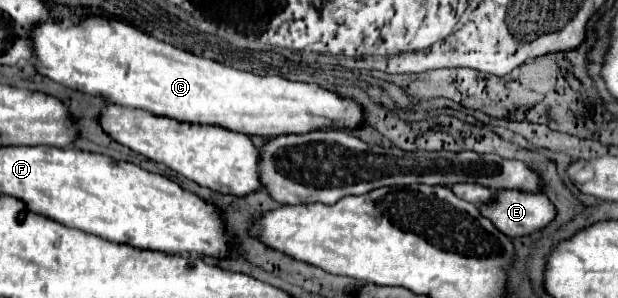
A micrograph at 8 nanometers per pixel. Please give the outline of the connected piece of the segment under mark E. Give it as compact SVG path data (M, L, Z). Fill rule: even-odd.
M498 190L494 200L480 210L506 236L526 236L556 216L556 208L544 194L520 190Z

